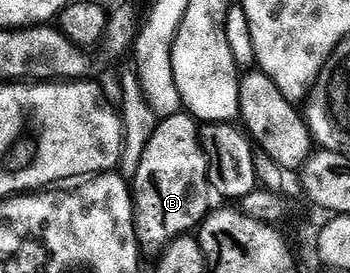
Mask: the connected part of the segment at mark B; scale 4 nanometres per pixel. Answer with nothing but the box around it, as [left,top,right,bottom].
[134,112,212,244]

